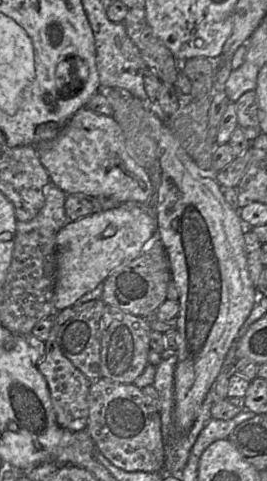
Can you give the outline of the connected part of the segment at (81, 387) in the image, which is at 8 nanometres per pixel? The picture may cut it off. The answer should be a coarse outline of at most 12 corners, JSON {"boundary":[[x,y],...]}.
{"boundary":[[53,326],[37,366],[57,424],[87,429],[92,381],[64,356]]}

